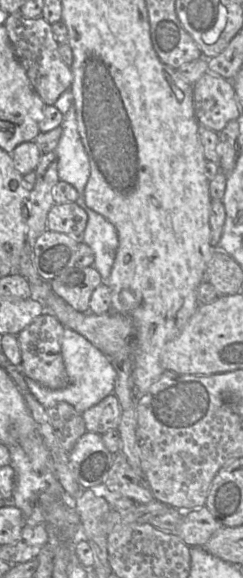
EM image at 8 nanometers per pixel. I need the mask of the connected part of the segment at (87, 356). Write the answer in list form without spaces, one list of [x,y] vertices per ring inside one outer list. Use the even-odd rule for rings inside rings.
[[[66,328],[61,341],[62,357],[69,377],[69,383],[62,389],[50,389],[25,377],[26,385],[37,401],[46,409],[64,401],[71,404],[79,413],[96,405],[109,394],[114,394],[116,371],[110,359],[78,332]]]

